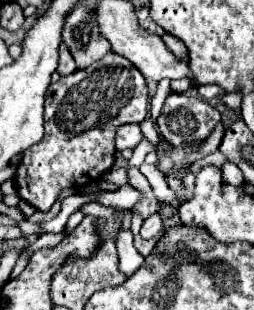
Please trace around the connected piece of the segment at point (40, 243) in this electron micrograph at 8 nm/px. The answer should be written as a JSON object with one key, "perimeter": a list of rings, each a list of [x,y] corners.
{"perimeter":[[[66,229],[60,231],[60,233],[56,233],[56,235],[44,233],[44,235],[42,235],[34,245],[32,245],[32,251],[34,251],[34,249],[40,249],[40,247],[56,247],[64,237],[66,237]]]}

